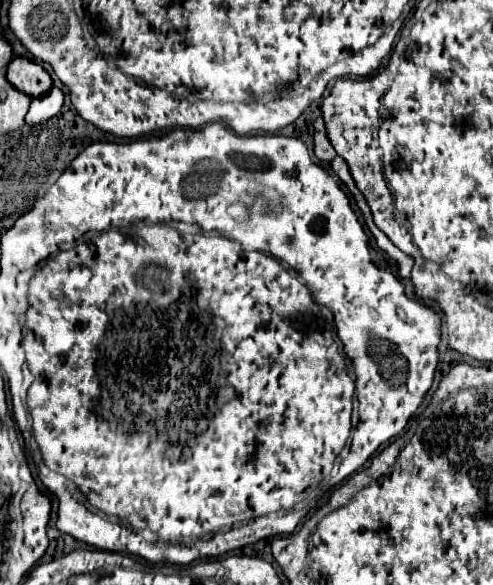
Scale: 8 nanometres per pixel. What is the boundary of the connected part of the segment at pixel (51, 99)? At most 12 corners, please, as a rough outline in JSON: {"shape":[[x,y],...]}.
{"shape":[[52,86],[32,98],[28,124],[38,124],[60,112],[64,92]]}

